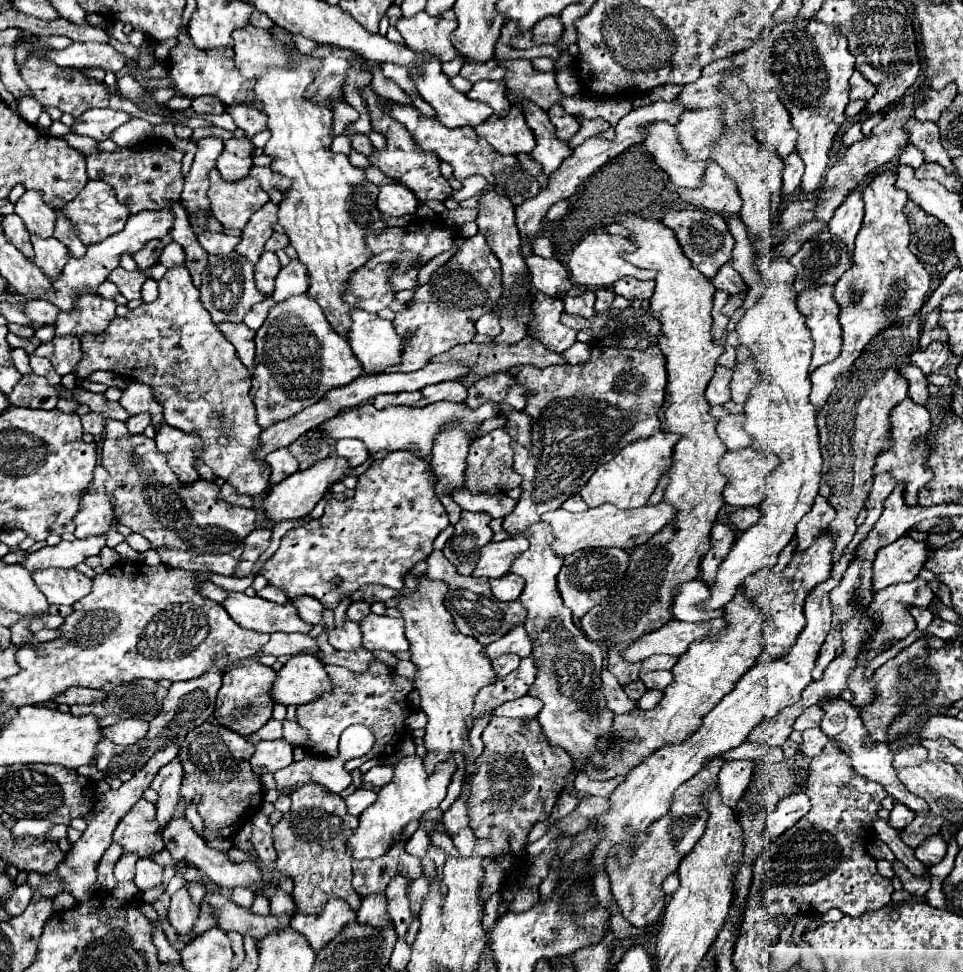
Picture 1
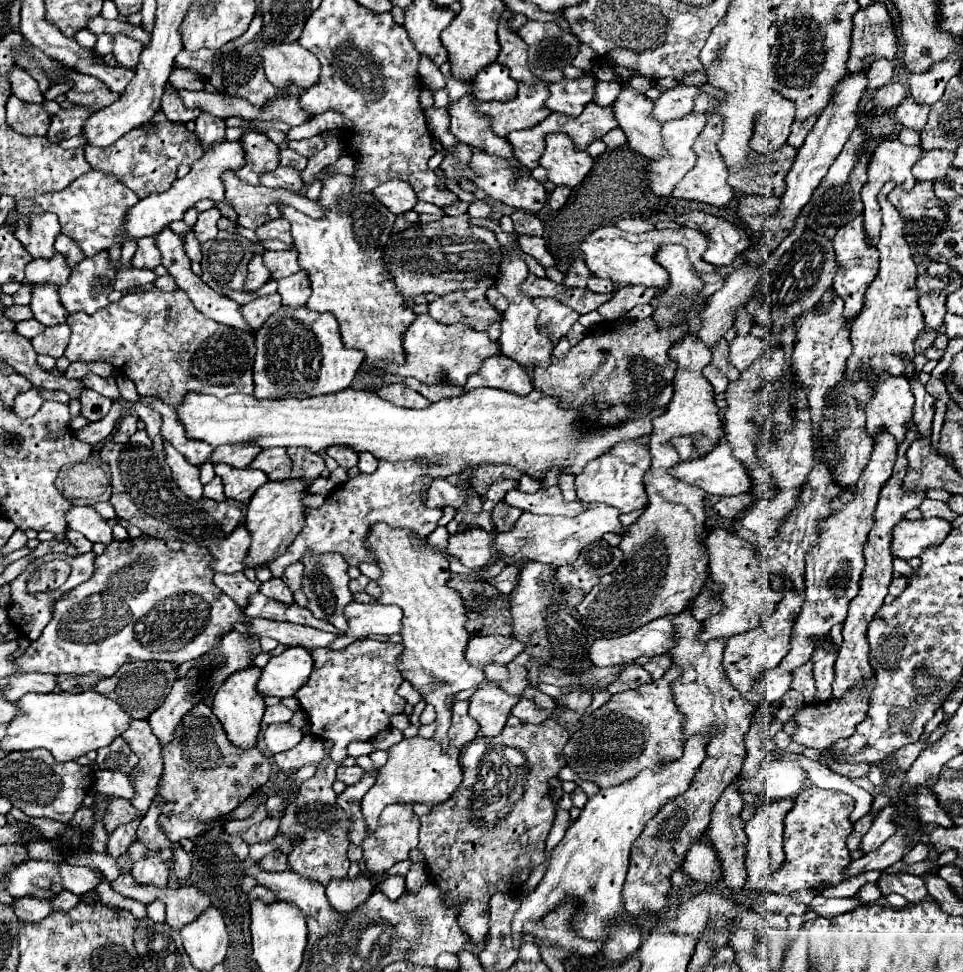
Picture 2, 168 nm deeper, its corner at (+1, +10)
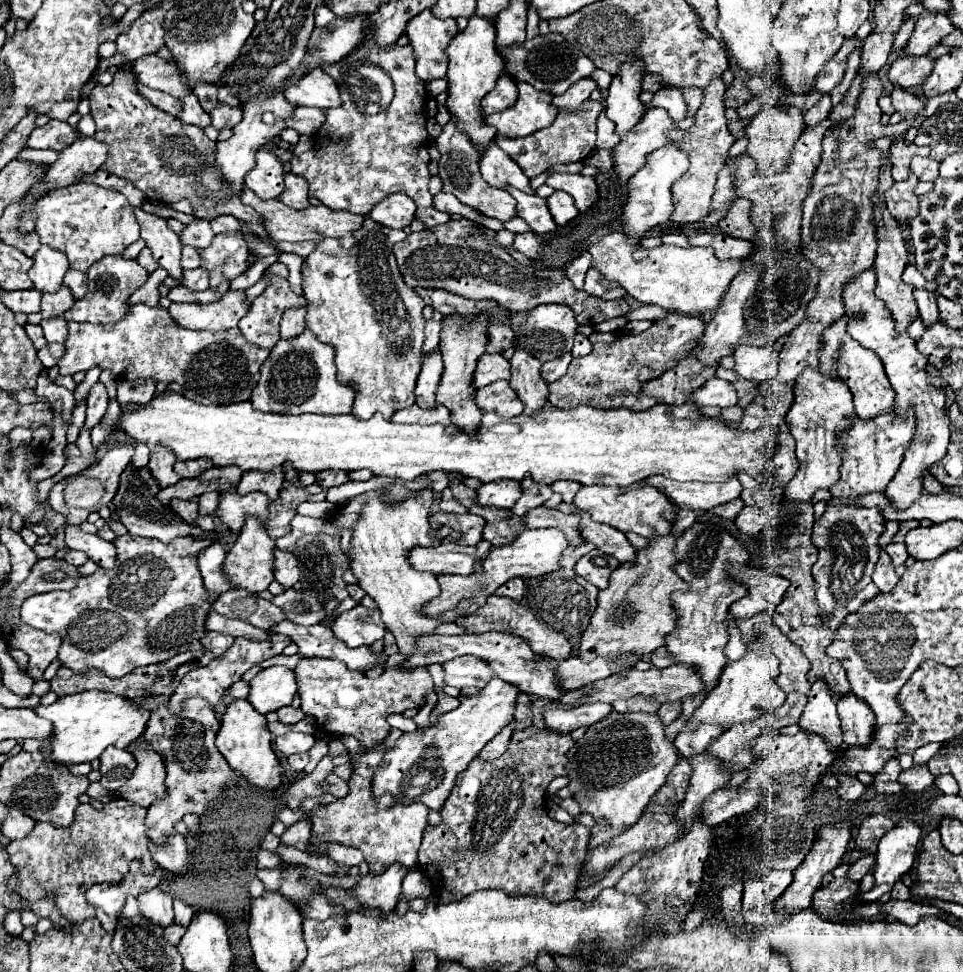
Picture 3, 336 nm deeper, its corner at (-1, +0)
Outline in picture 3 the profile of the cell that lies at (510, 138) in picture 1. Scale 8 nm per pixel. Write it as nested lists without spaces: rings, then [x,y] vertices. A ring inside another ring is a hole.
[[[518,82],[518,90],[518,102],[512,108],[486,116],[486,124],[494,126],[498,136],[522,138],[550,126],[556,120],[558,110],[550,104],[550,94],[534,90],[528,82]]]

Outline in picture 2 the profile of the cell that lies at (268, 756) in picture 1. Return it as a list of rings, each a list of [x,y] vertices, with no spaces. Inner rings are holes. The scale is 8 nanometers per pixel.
[[[272,724],[264,732],[264,742],[272,754],[290,750],[302,740],[302,730],[292,724]]]

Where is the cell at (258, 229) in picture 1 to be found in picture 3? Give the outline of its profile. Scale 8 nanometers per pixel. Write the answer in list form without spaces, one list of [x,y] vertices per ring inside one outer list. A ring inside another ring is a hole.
[[[218,216],[218,218],[210,220],[210,224],[212,224],[214,234],[224,234],[224,232],[236,232],[236,230],[240,230],[240,222],[234,216]]]

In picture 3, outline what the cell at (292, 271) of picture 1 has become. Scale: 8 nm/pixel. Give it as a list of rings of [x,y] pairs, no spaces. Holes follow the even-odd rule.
[[[300,306],[300,308],[286,308],[284,316],[280,320],[280,336],[282,338],[286,338],[286,336],[298,336],[306,328],[304,316],[306,316],[304,306]]]

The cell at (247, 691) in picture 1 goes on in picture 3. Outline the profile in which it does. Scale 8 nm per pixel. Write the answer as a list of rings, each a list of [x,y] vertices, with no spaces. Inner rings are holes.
[[[236,698],[226,706],[226,712],[222,716],[222,724],[216,736],[216,746],[240,776],[244,776],[246,780],[250,780],[260,788],[274,790],[280,784],[282,768],[276,754],[272,752],[272,734],[266,728],[266,722],[268,722],[266,716],[258,714],[246,698]]]

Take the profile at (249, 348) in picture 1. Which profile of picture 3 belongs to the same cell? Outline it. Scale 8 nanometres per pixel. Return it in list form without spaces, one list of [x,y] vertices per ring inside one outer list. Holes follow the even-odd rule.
[[[134,208],[134,214],[136,214],[140,230],[142,230],[140,236],[144,238],[146,246],[152,250],[154,260],[164,270],[168,270],[168,274],[174,280],[178,280],[182,284],[184,276],[182,276],[182,266],[180,266],[180,250],[182,250],[180,236],[170,230],[166,220],[158,218],[154,214],[146,214],[140,208]]]

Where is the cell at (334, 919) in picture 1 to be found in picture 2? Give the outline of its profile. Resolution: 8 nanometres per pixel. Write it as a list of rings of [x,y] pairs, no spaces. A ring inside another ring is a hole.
[[[358,874],[356,878],[342,878],[332,880],[326,886],[326,894],[330,900],[330,906],[336,912],[352,912],[356,906],[360,906],[378,886],[378,882],[368,874]]]

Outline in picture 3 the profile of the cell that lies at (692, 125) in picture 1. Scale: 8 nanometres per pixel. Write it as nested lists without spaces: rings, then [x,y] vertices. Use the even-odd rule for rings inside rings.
[[[666,144],[646,156],[646,166],[642,166],[630,180],[628,180],[628,202],[624,208],[624,226],[628,242],[638,244],[644,232],[648,232],[652,226],[668,222],[674,210],[672,202],[672,186],[686,170],[690,168],[686,152],[676,144]]]

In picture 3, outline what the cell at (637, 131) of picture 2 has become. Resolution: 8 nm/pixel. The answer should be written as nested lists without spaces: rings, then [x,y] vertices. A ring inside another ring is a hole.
[[[622,64],[618,76],[614,76],[608,98],[606,98],[606,116],[616,124],[616,134],[622,136],[632,130],[640,118],[646,114],[646,106],[640,100],[640,84],[642,84],[642,66]]]

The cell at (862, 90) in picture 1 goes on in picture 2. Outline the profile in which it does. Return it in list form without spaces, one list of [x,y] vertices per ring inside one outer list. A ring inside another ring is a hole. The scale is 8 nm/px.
[[[876,60],[872,64],[872,72],[868,72],[868,88],[880,88],[884,84],[888,84],[894,76],[894,68],[896,64],[892,64],[890,60]]]

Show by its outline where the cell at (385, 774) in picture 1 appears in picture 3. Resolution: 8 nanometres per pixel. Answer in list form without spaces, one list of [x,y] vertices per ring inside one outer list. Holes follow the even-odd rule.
[[[330,774],[330,776],[326,778],[326,790],[328,790],[330,794],[334,794],[336,798],[342,798],[342,796],[348,794],[348,782],[342,780],[342,778],[336,776],[336,774]]]

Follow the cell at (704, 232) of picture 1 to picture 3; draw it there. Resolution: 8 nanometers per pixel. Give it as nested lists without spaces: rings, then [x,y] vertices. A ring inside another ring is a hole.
[[[692,234],[688,236],[692,246],[710,246],[720,260],[744,260],[752,254],[754,244],[750,240],[738,240],[726,234]]]

